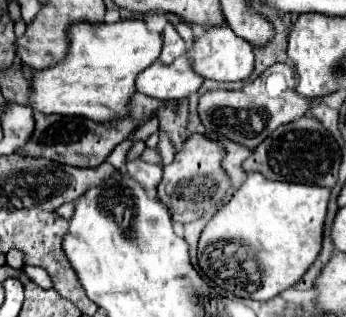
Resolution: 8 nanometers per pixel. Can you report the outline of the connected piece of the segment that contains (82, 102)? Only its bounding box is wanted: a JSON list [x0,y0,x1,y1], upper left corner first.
[30,20,162,122]

